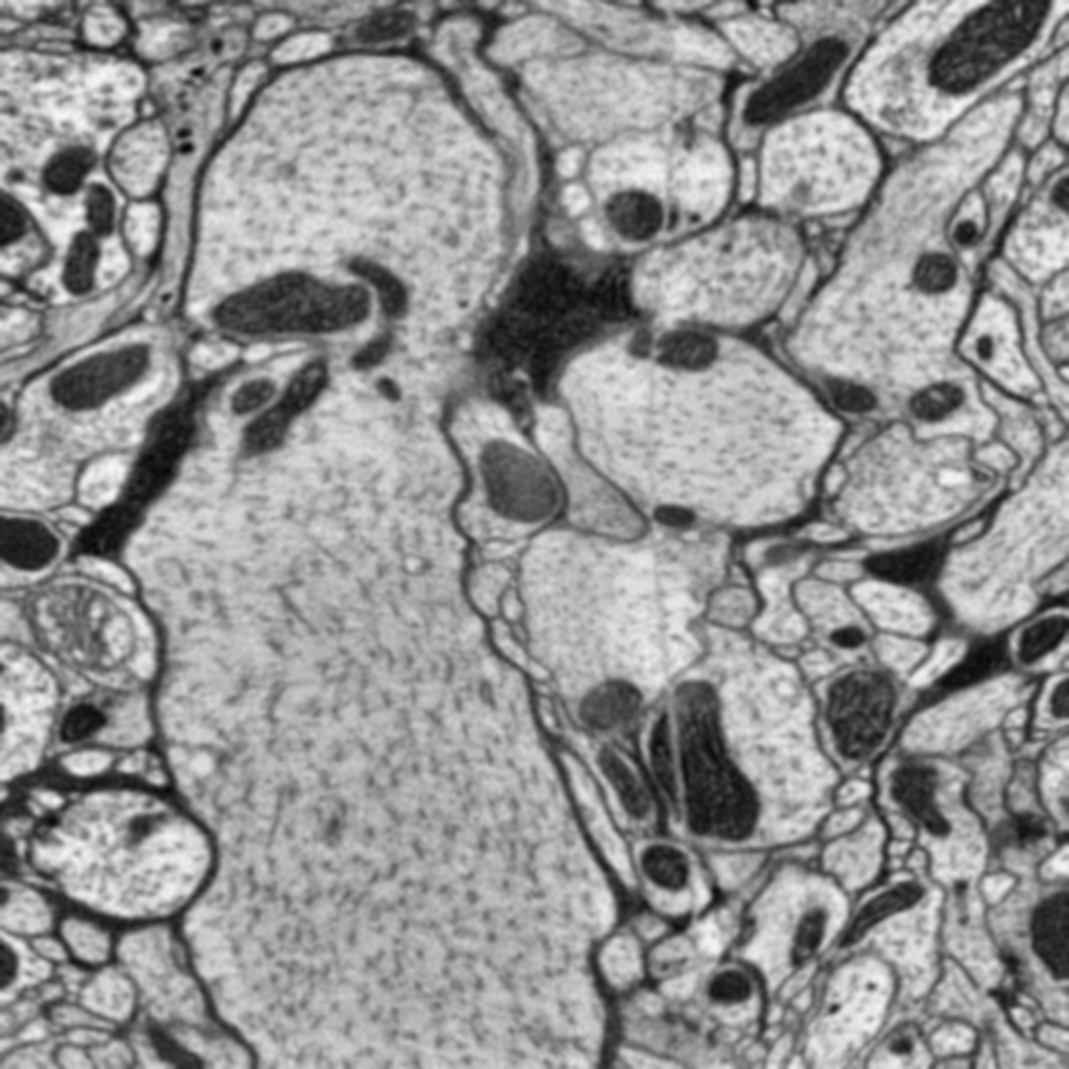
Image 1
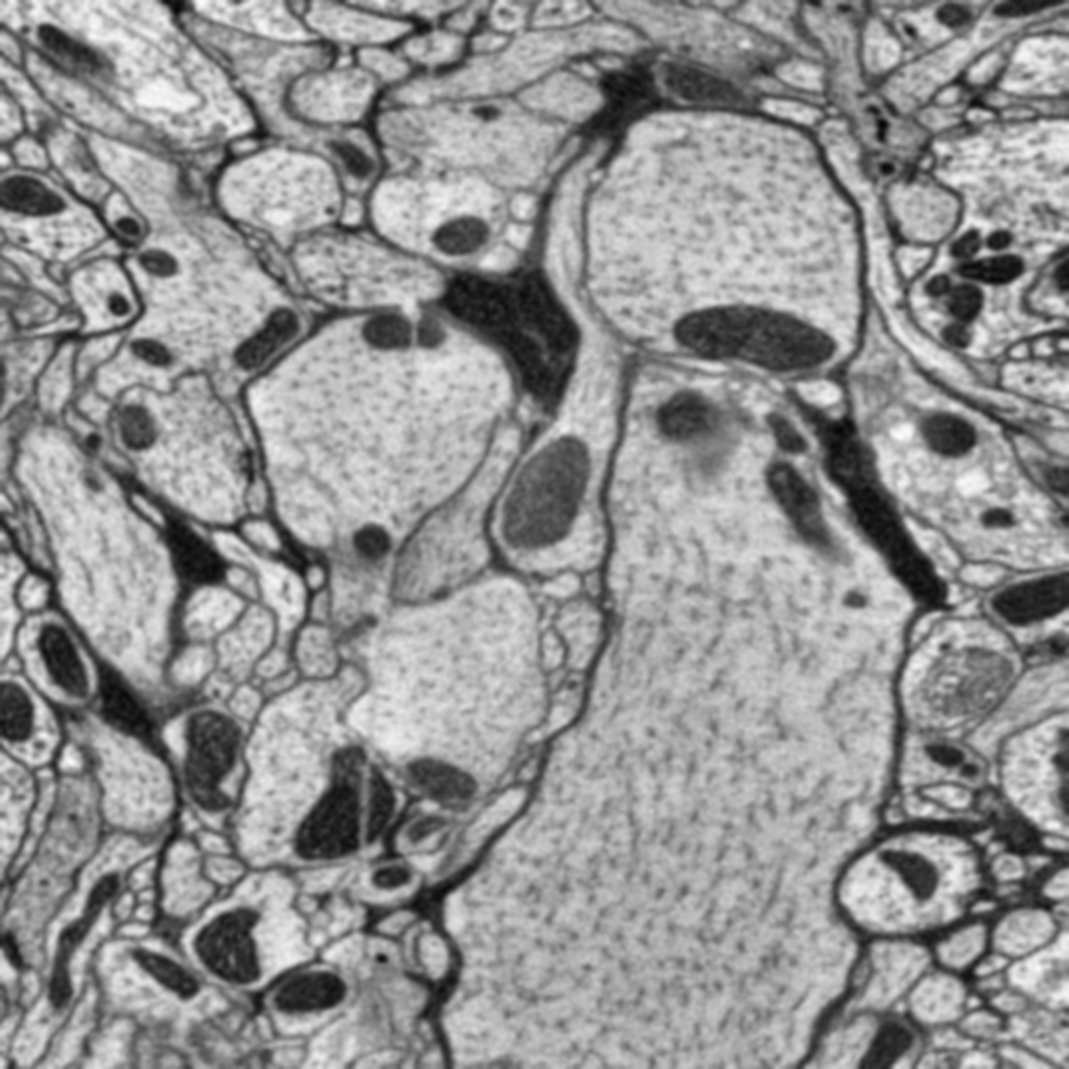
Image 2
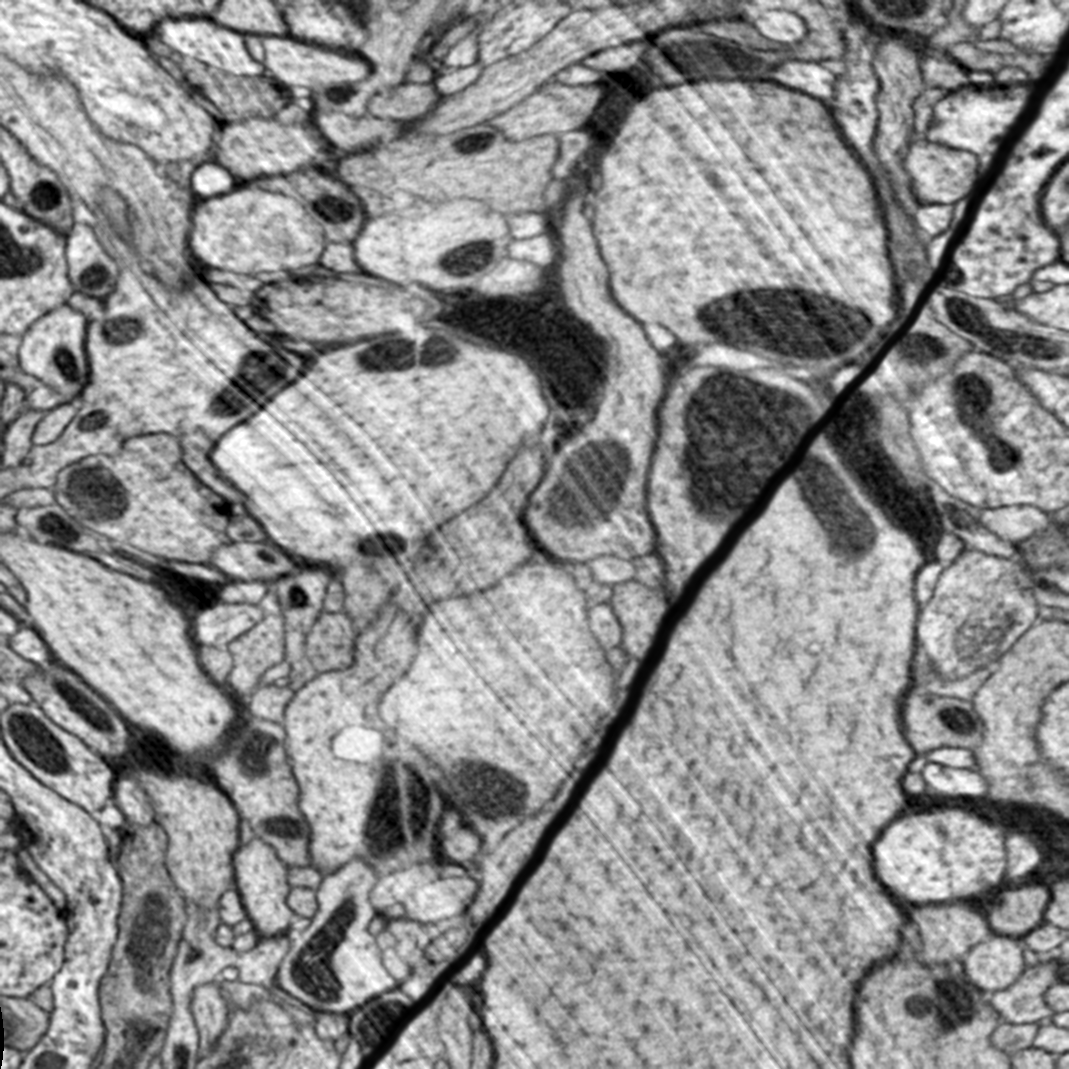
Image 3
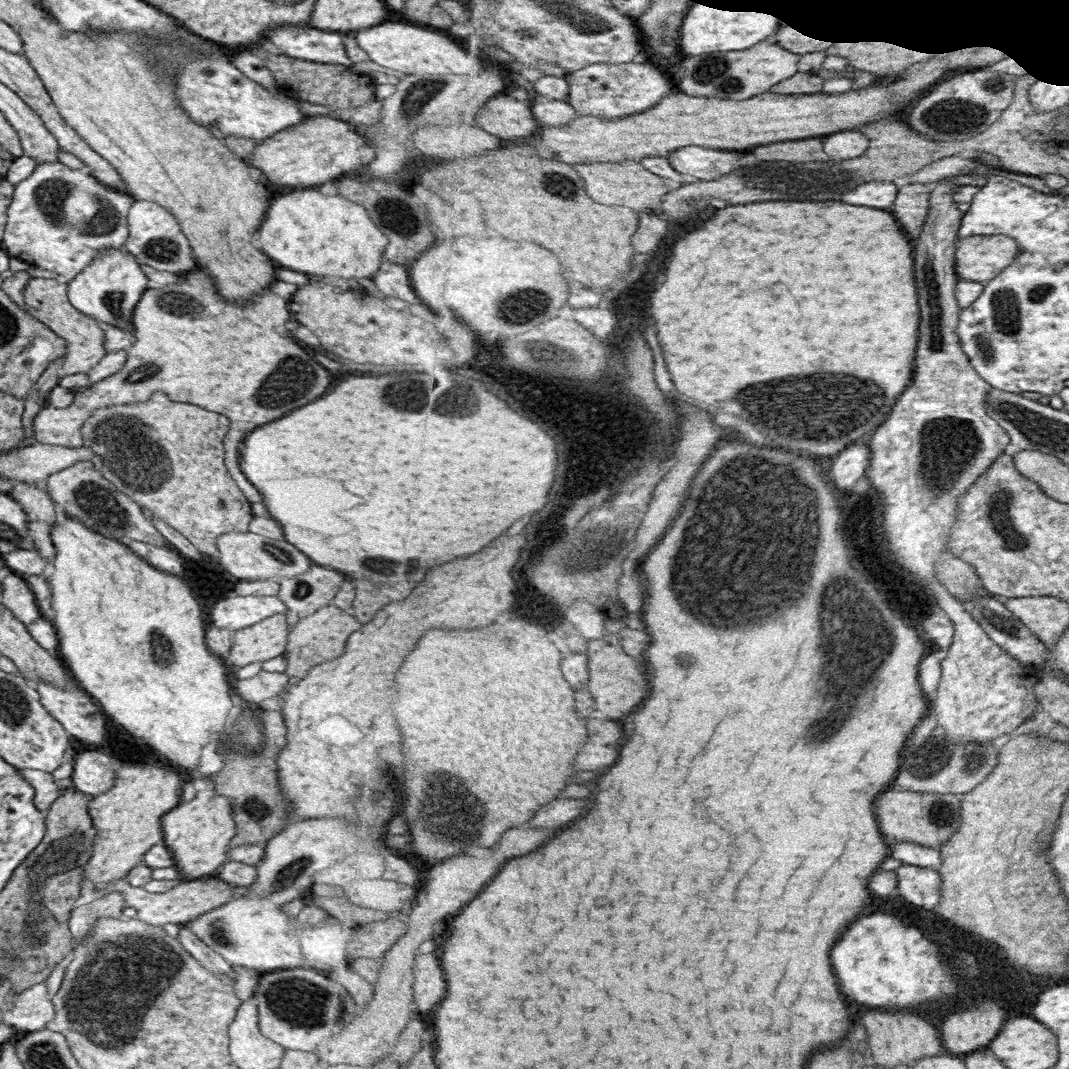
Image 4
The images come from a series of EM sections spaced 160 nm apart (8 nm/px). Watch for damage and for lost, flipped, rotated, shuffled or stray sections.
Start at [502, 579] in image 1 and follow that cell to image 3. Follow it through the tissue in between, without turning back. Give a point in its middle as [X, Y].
[646, 618]

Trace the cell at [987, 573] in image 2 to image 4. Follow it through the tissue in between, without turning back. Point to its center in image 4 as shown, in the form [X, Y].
[1048, 619]

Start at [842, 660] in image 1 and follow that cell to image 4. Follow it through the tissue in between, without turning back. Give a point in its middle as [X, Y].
[257, 643]

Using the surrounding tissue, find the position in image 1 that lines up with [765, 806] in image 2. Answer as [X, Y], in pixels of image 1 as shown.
[299, 745]

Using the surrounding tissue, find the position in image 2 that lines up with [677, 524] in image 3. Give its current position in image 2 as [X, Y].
[636, 523]

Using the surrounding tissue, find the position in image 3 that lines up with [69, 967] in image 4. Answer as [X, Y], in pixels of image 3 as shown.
[195, 1043]

